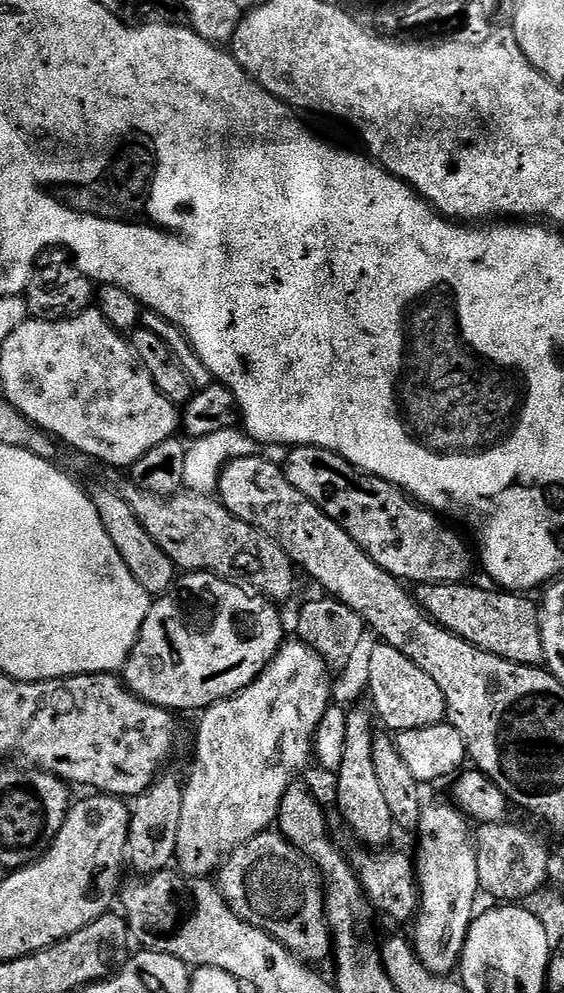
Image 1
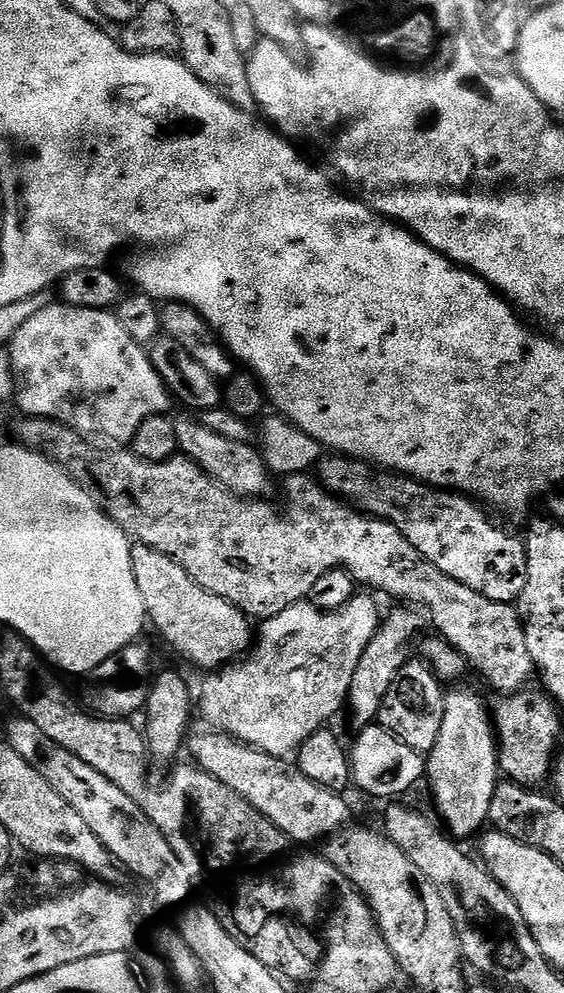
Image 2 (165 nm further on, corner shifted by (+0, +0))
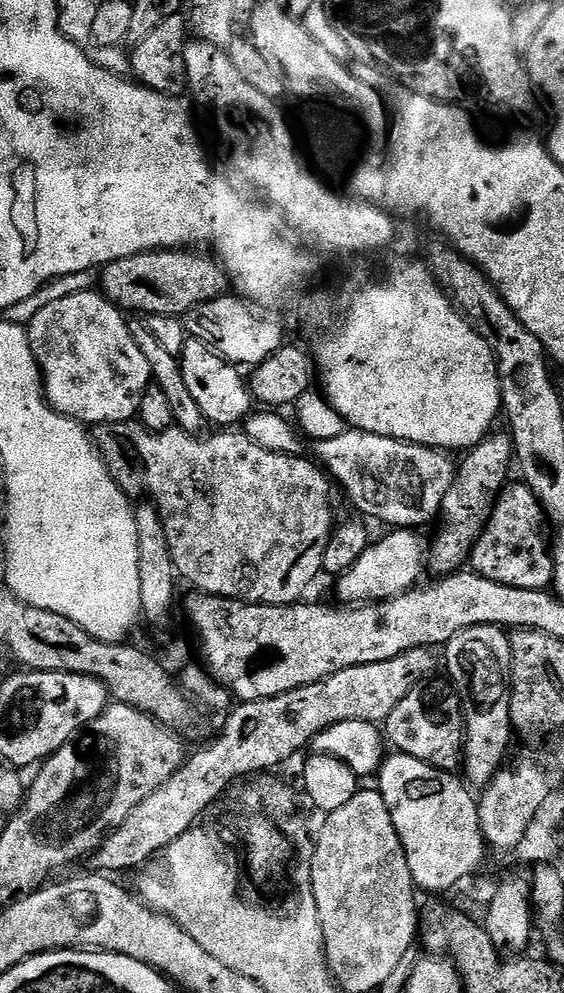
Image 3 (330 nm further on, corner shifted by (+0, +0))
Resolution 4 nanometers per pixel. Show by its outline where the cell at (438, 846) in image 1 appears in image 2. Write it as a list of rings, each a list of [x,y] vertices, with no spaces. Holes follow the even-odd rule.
[[[472,688],[449,691],[444,698],[442,730],[426,760],[426,784],[432,787],[443,827],[456,838],[479,833],[489,823],[490,802],[494,802],[494,790],[501,780],[500,750],[490,704]]]

